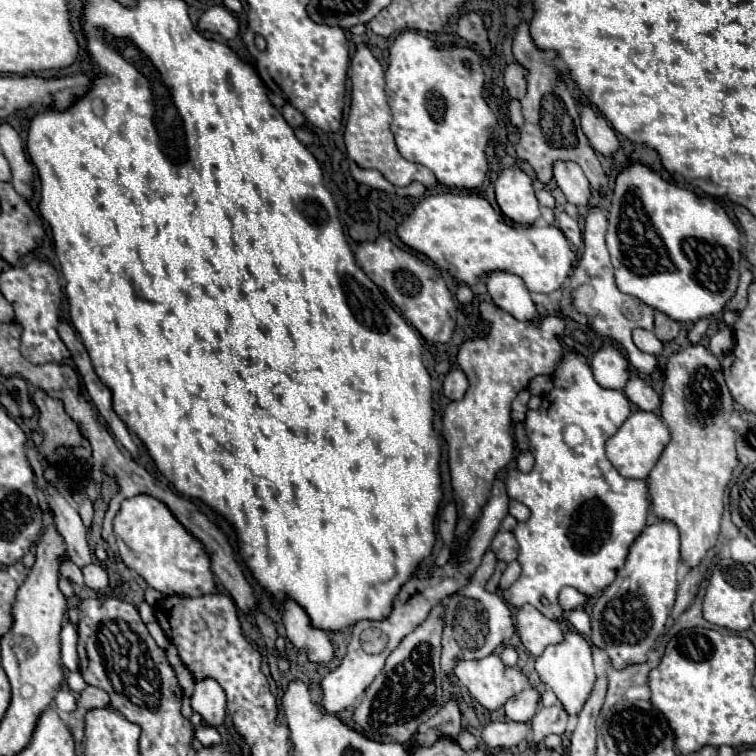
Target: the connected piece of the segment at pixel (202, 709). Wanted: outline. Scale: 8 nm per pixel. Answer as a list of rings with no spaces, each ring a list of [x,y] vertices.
[[[212,678],[196,682],[192,694],[192,710],[198,712],[208,726],[220,726],[226,720],[226,694]]]

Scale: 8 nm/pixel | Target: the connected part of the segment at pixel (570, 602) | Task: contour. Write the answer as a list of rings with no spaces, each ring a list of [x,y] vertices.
[[[564,588],[564,590],[560,592],[560,604],[562,604],[562,608],[564,608],[566,612],[570,612],[570,610],[574,610],[574,608],[580,608],[580,606],[584,606],[586,602],[588,602],[588,596],[582,594],[582,592],[578,592],[576,588]]]

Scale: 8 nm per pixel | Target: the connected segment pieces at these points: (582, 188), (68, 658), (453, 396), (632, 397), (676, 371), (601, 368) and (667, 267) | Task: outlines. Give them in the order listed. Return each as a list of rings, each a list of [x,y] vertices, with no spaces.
[[[556,162],[554,180],[566,200],[574,206],[588,206],[590,202],[590,184],[584,178],[584,172],[574,162]]]
[[[64,620],[60,630],[60,662],[70,672],[78,670],[78,654],[76,654],[76,624]]]
[[[454,368],[446,374],[444,378],[444,388],[442,388],[442,394],[448,398],[448,400],[460,400],[468,390],[468,380],[464,376],[462,370]]]
[[[632,376],[628,386],[624,388],[624,394],[626,398],[638,408],[638,410],[644,410],[644,412],[654,412],[658,406],[660,406],[660,398],[658,394],[650,388],[650,384],[640,378],[640,376]]]
[[[696,344],[674,354],[664,370],[664,396],[662,396],[662,420],[670,430],[670,444],[660,456],[658,464],[648,476],[648,490],[652,498],[652,510],[660,520],[676,524],[680,530],[680,556],[686,568],[696,568],[706,552],[716,544],[720,532],[720,520],[724,514],[724,490],[738,464],[734,448],[734,430],[728,420],[734,412],[732,396],[720,370],[720,358],[708,348]]]
[[[614,346],[600,348],[594,354],[590,368],[594,372],[596,382],[608,390],[622,390],[630,378],[628,360]]]
[[[632,164],[616,178],[612,208],[608,214],[610,226],[606,246],[614,266],[614,280],[620,292],[636,296],[646,306],[662,312],[674,322],[698,322],[702,318],[720,314],[736,294],[740,276],[740,232],[730,222],[722,206],[714,200],[700,198],[686,188],[668,184],[642,164]]]

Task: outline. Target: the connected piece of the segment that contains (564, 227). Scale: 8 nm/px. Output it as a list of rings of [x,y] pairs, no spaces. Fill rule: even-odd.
[[[562,212],[562,214],[556,218],[556,226],[564,232],[566,240],[568,240],[572,246],[576,246],[576,248],[582,246],[582,232],[580,232],[580,226],[578,226],[578,222],[576,222],[574,218],[570,218],[566,212]]]

